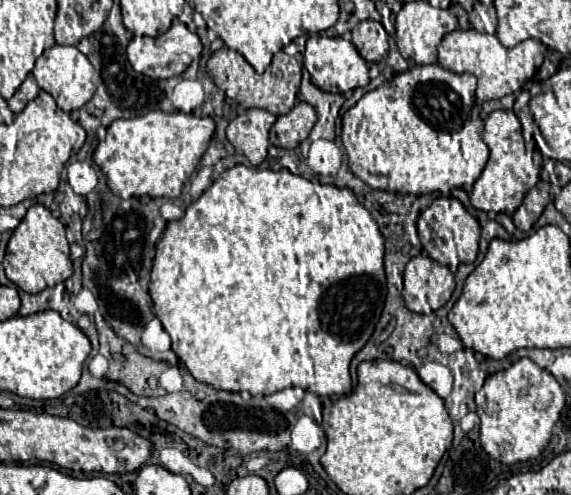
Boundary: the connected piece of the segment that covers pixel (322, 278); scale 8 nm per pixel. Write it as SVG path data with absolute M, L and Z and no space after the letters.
M236 164L220 174L212 186L186 208L184 218L168 222L162 240L156 244L156 258L152 266L150 298L152 308L162 322L164 330L172 338L174 354L184 362L188 372L198 380L216 390L242 392L248 390L252 396L268 396L288 386L300 386L316 396L342 396L352 390L350 362L358 350L370 340L374 324L378 324L384 298L386 298L386 274L384 274L384 236L378 230L376 220L370 212L356 200L350 188L338 188L334 185L310 182L302 176L292 174L290 170L260 170L254 166Z

